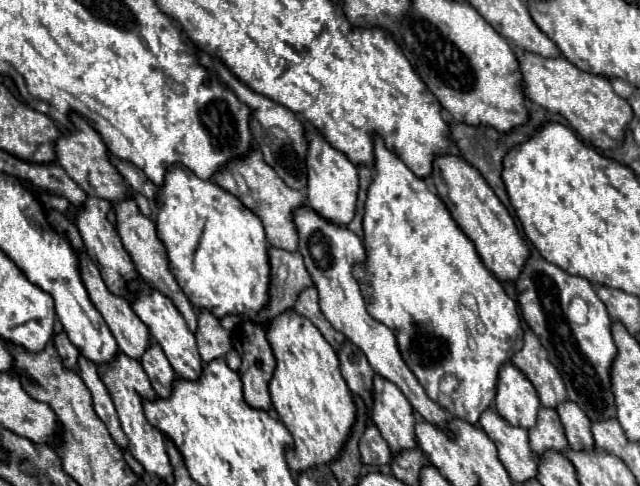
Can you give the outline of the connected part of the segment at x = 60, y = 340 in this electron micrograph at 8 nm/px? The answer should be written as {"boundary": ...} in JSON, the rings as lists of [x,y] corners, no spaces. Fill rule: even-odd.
{"boundary":[[[60,333],[60,335],[56,335],[56,349],[58,349],[58,353],[60,353],[60,357],[62,357],[62,365],[64,365],[64,369],[70,369],[70,371],[76,371],[78,373],[78,357],[80,357],[80,353],[78,353],[78,349],[70,343],[70,339],[66,337],[66,333]]]}

